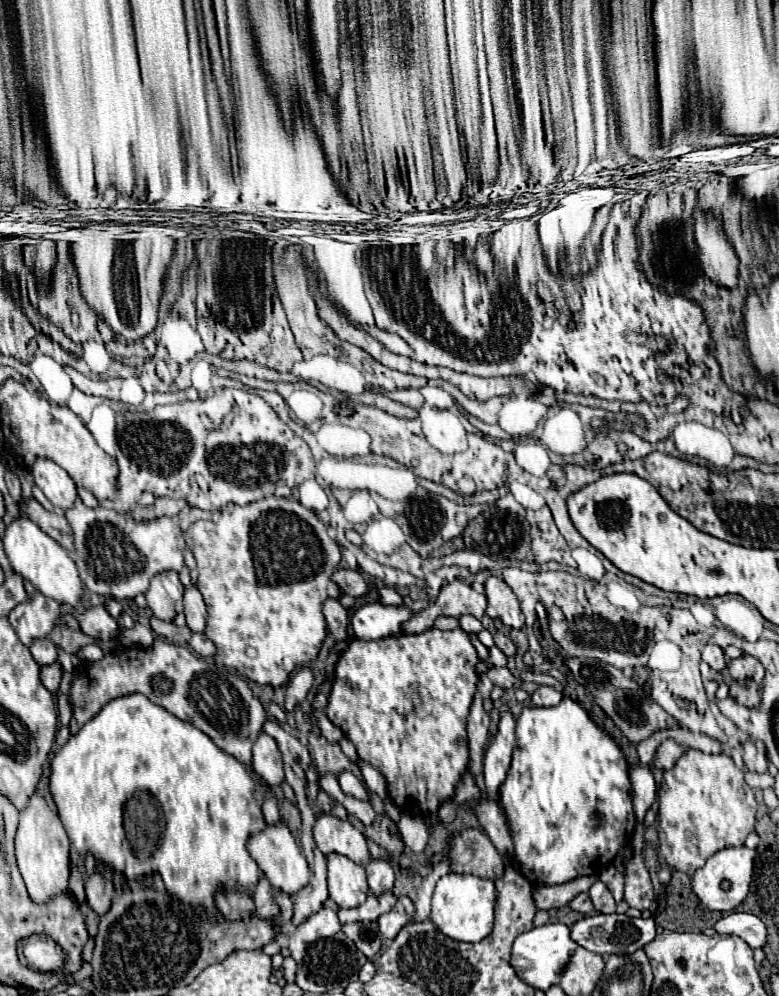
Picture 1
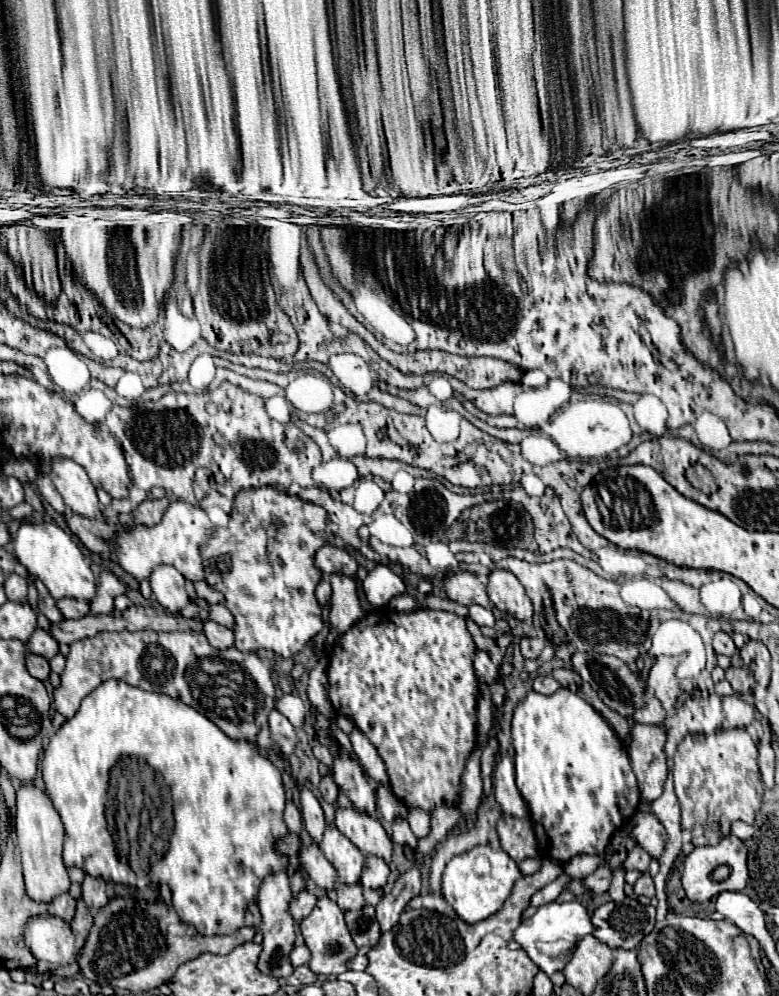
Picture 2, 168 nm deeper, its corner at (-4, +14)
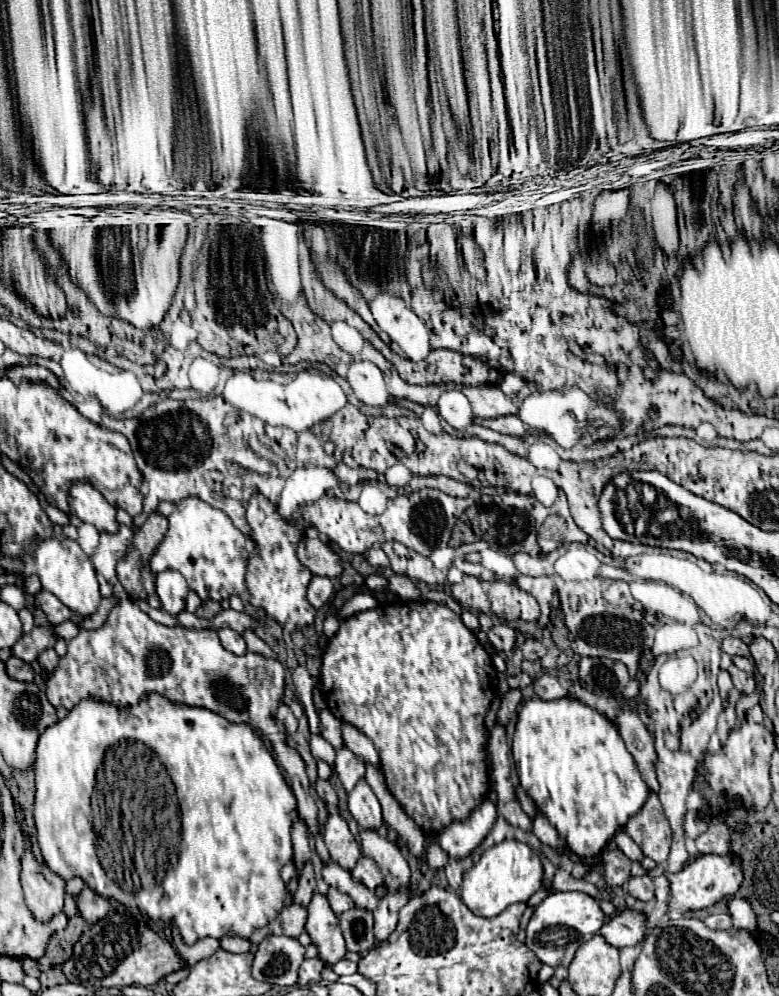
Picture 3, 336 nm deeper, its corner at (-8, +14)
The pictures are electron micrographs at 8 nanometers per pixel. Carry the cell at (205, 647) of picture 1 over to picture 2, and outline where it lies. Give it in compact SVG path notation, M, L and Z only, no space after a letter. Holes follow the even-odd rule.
M204 620L204 634L206 634L208 642L218 650L230 648L234 644L234 632L226 626L212 622L212 620Z

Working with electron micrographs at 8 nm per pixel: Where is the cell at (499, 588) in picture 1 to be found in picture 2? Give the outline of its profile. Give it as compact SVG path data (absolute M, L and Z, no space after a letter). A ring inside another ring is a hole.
M494 568L490 572L488 596L498 610L512 614L518 620L532 618L532 602L526 596L524 586L518 582L518 578L512 572Z

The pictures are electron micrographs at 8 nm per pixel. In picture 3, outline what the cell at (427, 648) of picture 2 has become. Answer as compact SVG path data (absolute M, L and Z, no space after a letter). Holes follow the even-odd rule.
M410 600L410 602L382 604L374 610L364 610L364 612L358 612L346 620L342 620L338 632L330 638L328 648L322 656L320 684L322 684L324 702L328 704L330 712L338 720L348 722L354 728L358 728L362 734L366 734L372 740L372 744L376 746L376 750L380 754L380 770L384 774L388 792L402 804L406 814L410 814L410 818L414 818L414 822L418 822L418 826L424 832L430 832L430 834L440 832L456 820L466 820L470 816L470 812L478 806L478 802L482 802L488 796L488 792L492 788L492 780L490 780L490 764L488 764L488 750L486 750L488 730L484 726L484 718L486 718L486 712L490 708L490 702L492 702L494 690L496 690L496 668L492 664L490 654L484 650L484 646L472 634L472 630L468 630L462 624L460 616L454 614L448 606L428 602L428 600L420 600L420 602Z

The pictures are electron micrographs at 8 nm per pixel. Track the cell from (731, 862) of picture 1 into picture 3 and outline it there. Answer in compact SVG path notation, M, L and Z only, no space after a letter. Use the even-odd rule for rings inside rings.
M702 854L694 862L686 864L678 874L668 874L670 882L670 898L668 898L668 918L682 918L686 910L704 910L716 904L722 898L734 896L742 884L742 866L740 858L734 854L716 856Z

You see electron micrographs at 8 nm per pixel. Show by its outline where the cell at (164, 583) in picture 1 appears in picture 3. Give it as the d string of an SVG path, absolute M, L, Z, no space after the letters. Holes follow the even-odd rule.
M166 570L156 576L156 594L160 598L162 610L176 616L186 606L186 594L188 594L186 580L176 570Z

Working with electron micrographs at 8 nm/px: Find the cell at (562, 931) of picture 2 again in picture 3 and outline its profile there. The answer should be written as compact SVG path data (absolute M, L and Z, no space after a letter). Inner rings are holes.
M552 892L546 896L534 910L528 928L526 928L526 946L538 956L540 962L556 968L568 966L576 954L576 950L588 942L594 934L600 932L606 922L606 914L600 904L584 894L584 892Z

